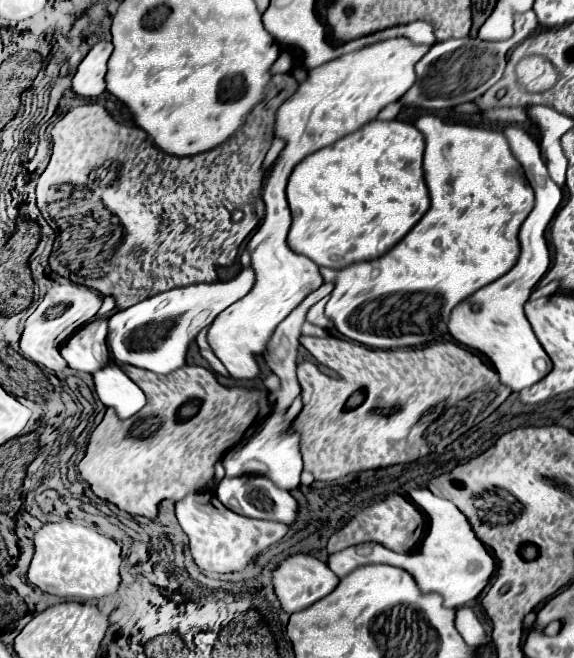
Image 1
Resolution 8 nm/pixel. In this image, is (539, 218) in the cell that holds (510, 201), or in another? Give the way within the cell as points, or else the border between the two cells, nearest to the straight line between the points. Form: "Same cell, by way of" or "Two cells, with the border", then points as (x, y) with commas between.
Two cells, with the border (492, 283), (510, 271), (520, 256), (521, 242), (518, 237), (520, 227), (528, 218), (535, 205), (535, 193), (530, 183)

